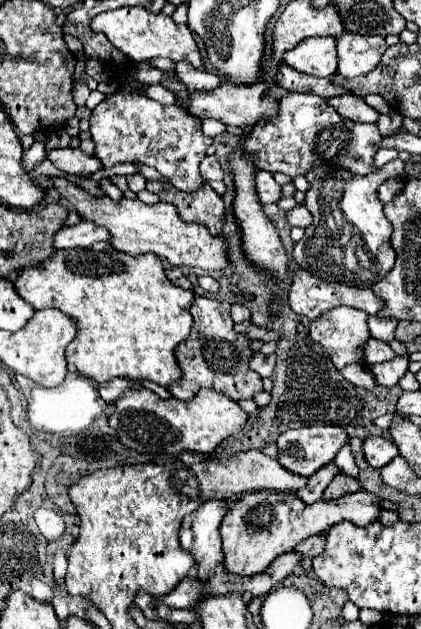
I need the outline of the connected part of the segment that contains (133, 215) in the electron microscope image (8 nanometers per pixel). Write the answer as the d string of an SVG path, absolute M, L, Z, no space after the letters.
M52 177L50 181L54 189L60 193L60 197L66 199L78 211L82 221L92 221L110 231L110 245L116 251L128 255L154 253L160 259L166 259L170 265L186 265L196 269L224 269L230 265L226 257L226 243L220 237L210 235L208 229L198 223L184 223L178 217L176 207L170 203L146 205L138 199L126 197L114 203L110 197L96 197L88 193L82 185L72 183L64 177Z

